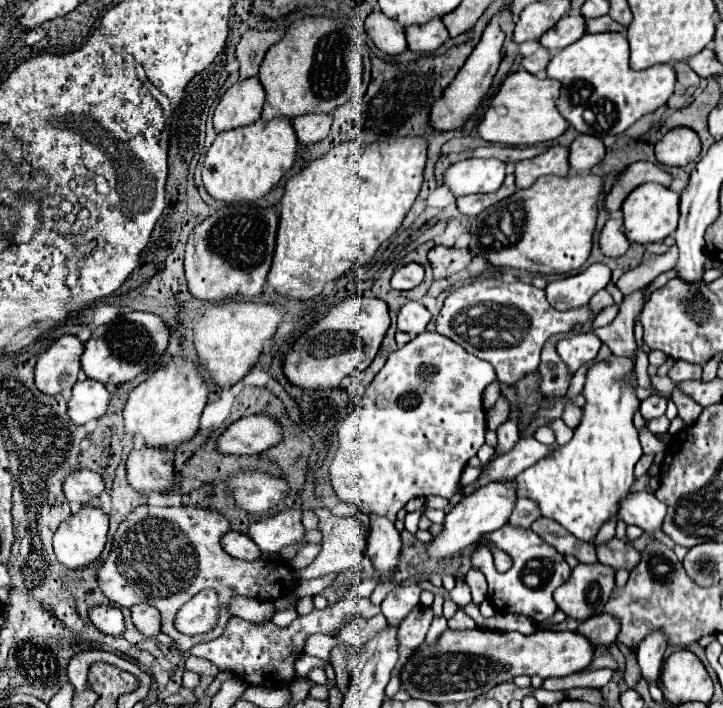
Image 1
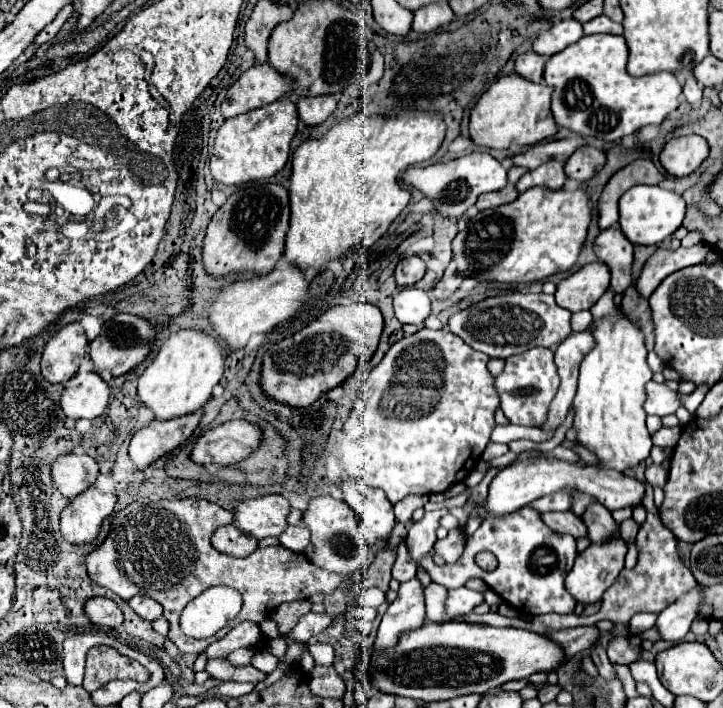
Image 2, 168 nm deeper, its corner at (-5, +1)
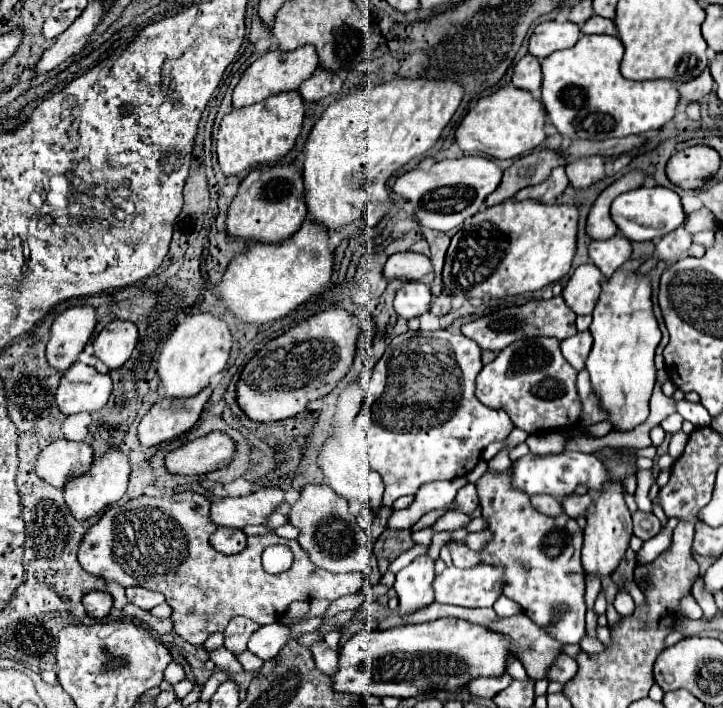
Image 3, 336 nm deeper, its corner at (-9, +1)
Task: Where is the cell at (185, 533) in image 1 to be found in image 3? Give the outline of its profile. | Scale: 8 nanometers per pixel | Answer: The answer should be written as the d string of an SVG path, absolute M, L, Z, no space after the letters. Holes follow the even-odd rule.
M194 492L174 494L172 498L140 496L128 500L122 508L108 508L86 532L78 562L86 572L114 580L124 588L142 586L164 594L172 608L174 632L194 646L202 646L212 632L224 632L236 614L262 626L278 622L290 602L310 602L314 598L336 600L360 590L364 574L328 572L316 566L296 540L286 540L276 534L268 534L268 546L286 544L294 554L292 566L282 574L268 574L260 564L262 554L238 554L234 558L220 554L210 544L210 536L218 526L212 526L208 510L208 498Z

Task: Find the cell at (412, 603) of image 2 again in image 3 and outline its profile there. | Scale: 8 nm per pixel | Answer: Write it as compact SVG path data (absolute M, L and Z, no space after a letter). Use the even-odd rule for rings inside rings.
M418 556L410 566L396 574L394 590L400 600L400 614L412 614L434 602L434 562L428 556Z

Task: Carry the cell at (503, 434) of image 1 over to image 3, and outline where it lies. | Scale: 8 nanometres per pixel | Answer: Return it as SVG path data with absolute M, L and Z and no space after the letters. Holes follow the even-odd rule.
M528 338L500 350L496 360L478 374L476 398L490 408L506 410L514 426L528 434L574 426L580 416L576 370L562 358L556 338Z

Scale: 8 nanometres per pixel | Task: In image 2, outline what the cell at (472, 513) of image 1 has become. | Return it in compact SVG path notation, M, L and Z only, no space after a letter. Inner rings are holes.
M540 458L540 460L522 460L522 462L514 462L506 468L502 468L492 484L490 484L490 492L488 498L482 504L482 510L488 514L510 514L512 510L518 510L520 506L526 506L542 496L560 492L564 488L570 488L572 492L582 492L592 496L596 502L604 504L608 510L618 510L624 506L636 506L642 502L644 496L644 488L636 478L630 478L622 472L616 470L604 470L600 466L588 466L588 464L580 464L580 462L566 462L566 460L548 460L548 458Z

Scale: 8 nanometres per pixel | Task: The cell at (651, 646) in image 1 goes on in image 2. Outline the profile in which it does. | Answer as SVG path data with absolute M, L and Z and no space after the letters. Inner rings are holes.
M696 584L696 588L682 594L674 604L670 604L666 610L658 614L656 628L662 640L682 640L686 636L692 620L698 614L702 592L704 592L704 586Z

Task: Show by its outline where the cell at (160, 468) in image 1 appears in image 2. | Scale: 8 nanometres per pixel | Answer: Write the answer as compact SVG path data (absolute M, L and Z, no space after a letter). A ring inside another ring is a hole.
M204 410L186 414L170 420L152 420L148 426L140 428L130 440L130 456L140 470L144 470L156 458L168 454L180 446L200 424Z

